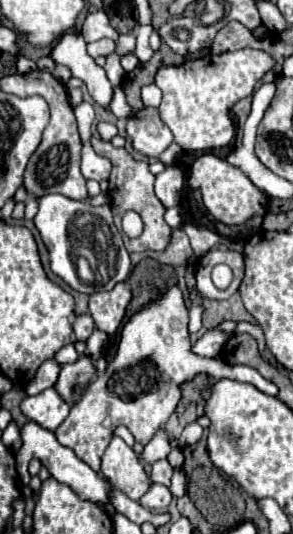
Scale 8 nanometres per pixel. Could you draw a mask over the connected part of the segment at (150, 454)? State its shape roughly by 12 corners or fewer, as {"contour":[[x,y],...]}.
{"contour":[[165,427],[145,445],[141,459],[155,463],[171,451]]}

